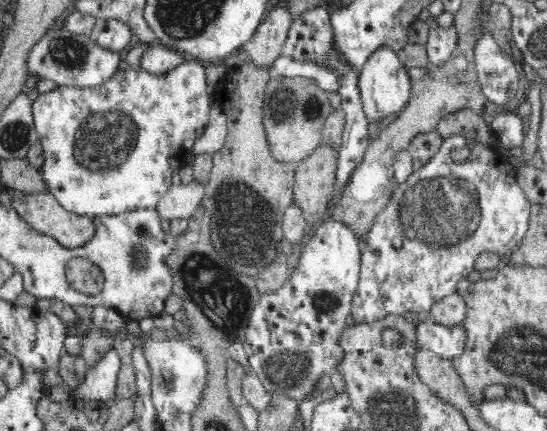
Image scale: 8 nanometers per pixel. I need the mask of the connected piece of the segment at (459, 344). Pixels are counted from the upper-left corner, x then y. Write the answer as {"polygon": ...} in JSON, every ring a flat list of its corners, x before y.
{"polygon":[[434,322,417,323,413,344,415,350,429,350,439,358,453,361,462,354,466,333,462,326,448,329]]}

